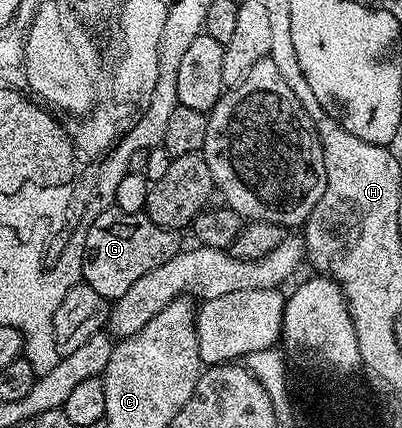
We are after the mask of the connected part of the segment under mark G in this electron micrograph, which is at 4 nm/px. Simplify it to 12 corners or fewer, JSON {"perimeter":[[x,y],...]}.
{"perimeter":[[104,211],[86,233],[83,282],[118,300],[178,254],[177,232]]}

